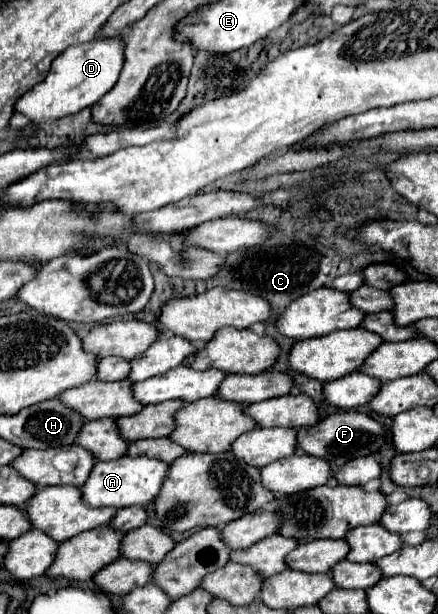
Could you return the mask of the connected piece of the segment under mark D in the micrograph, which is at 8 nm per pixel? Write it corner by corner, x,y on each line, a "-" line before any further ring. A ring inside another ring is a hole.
94,38
92,42
72,46
64,50
54,62
48,72
48,76
36,84
32,90
28,90
16,104
16,112
26,114
32,122
42,120
58,120
68,114
80,112
92,104
96,104
106,92
110,92
120,76
124,64
124,42
120,40
100,40

